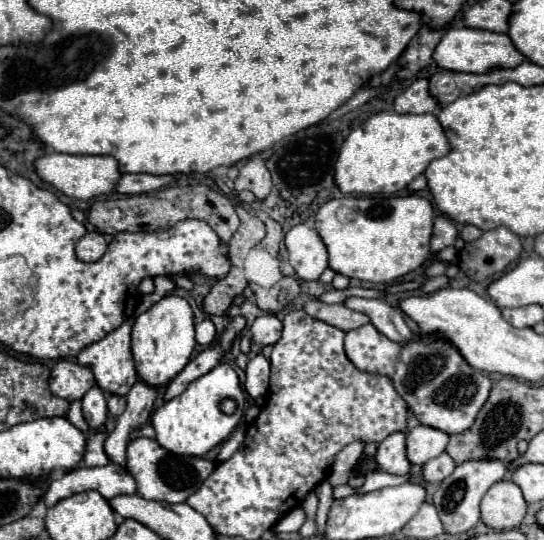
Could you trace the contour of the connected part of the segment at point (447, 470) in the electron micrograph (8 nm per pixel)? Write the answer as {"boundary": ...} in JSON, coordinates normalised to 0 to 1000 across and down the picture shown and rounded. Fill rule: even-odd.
{"boundary":[[[813,839],[798,850],[790,850],[783,861],[776,861],[776,887],[783,894],[809,894],[813,887],[820,887],[824,880],[831,880],[835,872],[835,854],[827,850],[827,843]]]}

